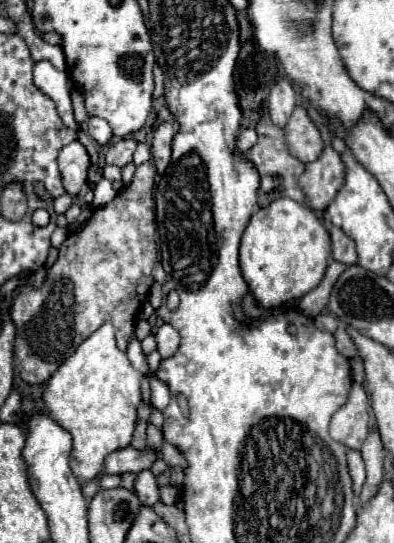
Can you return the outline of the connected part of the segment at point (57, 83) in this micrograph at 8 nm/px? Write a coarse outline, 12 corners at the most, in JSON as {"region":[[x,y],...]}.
{"region":[[51,62],[33,66],[33,84],[55,102],[63,124],[79,132],[67,74]]}

